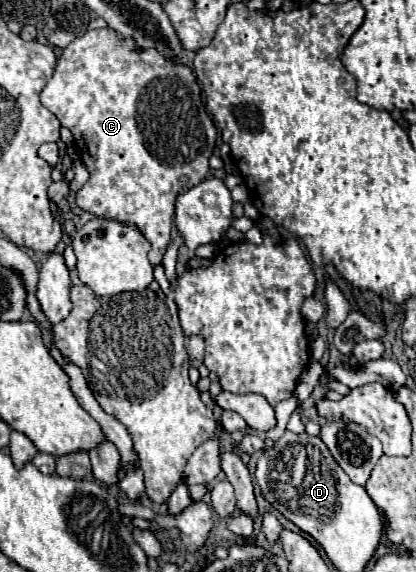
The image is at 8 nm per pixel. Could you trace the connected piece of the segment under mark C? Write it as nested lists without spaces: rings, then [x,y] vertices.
[[[88,30],[62,50],[54,76],[44,86],[40,100],[60,124],[72,132],[74,150],[90,172],[90,180],[76,192],[76,204],[96,218],[110,218],[136,226],[152,244],[148,260],[160,264],[170,244],[176,198],[204,180],[208,158],[214,152],[218,136],[190,68],[164,60],[156,50],[136,52],[134,42],[118,40],[114,30]]]

